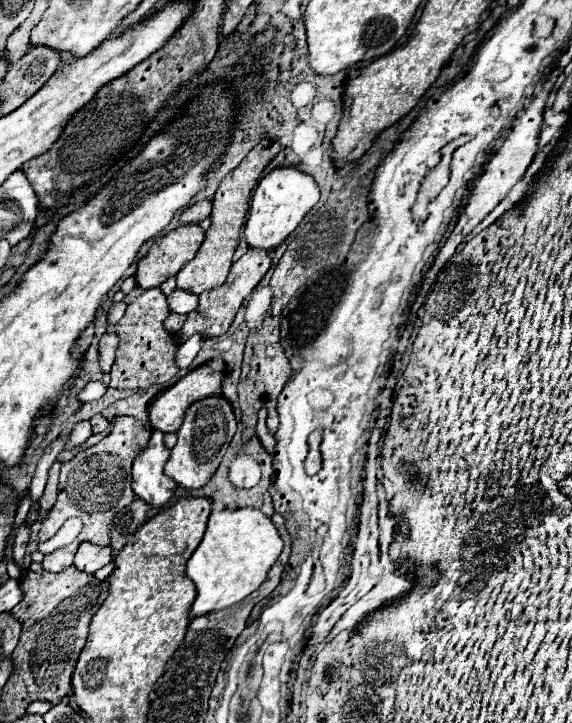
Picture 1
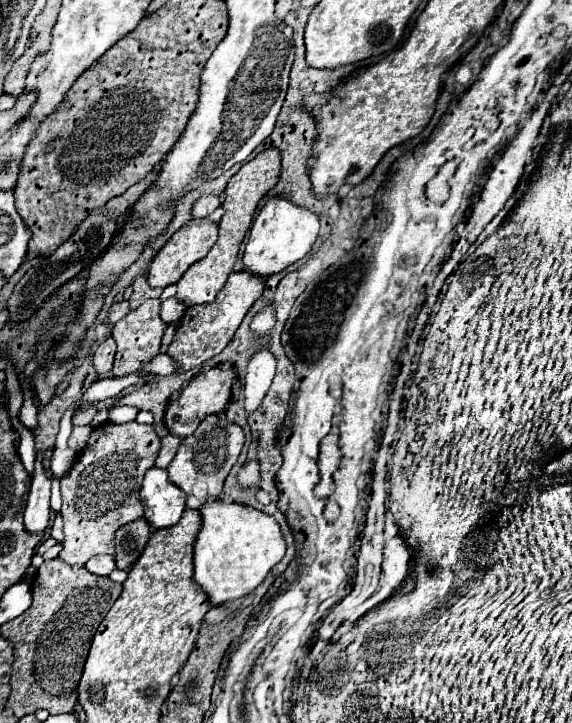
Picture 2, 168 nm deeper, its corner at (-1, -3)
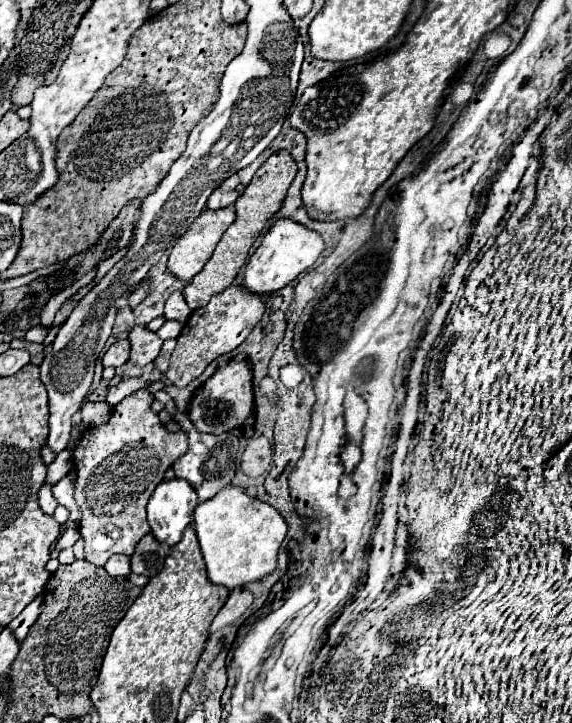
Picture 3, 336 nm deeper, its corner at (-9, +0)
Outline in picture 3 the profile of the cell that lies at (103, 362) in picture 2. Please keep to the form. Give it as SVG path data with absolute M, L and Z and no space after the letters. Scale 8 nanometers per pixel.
M117 340L103 356L103 366L123 366L129 360L129 352L131 352L131 344L129 340Z

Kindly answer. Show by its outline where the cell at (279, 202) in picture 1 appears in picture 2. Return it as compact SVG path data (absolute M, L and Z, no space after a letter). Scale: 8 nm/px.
M273 195L269 201L261 207L253 227L249 229L249 241L243 253L245 269L249 269L255 275L267 277L273 273L283 271L287 265L299 261L305 257L315 243L319 233L319 217L309 207L295 205L285 195Z

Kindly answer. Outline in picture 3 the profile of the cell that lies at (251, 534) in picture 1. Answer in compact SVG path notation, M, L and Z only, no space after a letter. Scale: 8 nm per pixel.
M225 486L211 500L197 504L193 510L193 528L201 544L209 580L229 590L271 574L277 566L277 550L287 534L283 516L273 506L247 496L239 486Z

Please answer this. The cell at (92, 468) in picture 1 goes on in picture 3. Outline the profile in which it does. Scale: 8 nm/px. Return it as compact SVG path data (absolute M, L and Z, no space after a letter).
M137 390L125 400L121 400L117 406L113 406L111 418L103 426L87 428L77 442L73 450L73 460L77 468L77 478L75 478L75 502L81 510L81 522L79 522L79 532L81 538L85 540L85 556L89 562L95 566L105 566L109 556L113 554L125 554L131 556L135 552L137 542L151 532L147 524L147 502L157 488L157 484L163 480L167 468L175 464L179 456L183 456L189 448L187 442L187 432L169 432L165 424L161 424L157 412L151 410L155 396L149 394L147 390Z

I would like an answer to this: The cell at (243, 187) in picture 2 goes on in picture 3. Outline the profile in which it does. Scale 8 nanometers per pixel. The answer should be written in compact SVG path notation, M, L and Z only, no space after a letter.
M279 150L275 152L253 176L253 180L247 184L247 188L243 190L243 194L239 196L239 200L235 202L235 212L237 212L237 220L227 228L227 232L223 234L221 242L217 244L211 260L205 264L205 268L199 272L197 278L193 278L187 288L183 290L185 302L191 310L197 310L201 306L205 306L215 294L223 292L227 286L233 284L235 276L239 274L241 266L247 262L249 258L249 250L255 244L255 240L261 236L263 228L267 226L267 220L281 208L285 196L287 196L287 188L291 186L293 178L297 174L297 164L295 160L289 156L289 152Z

